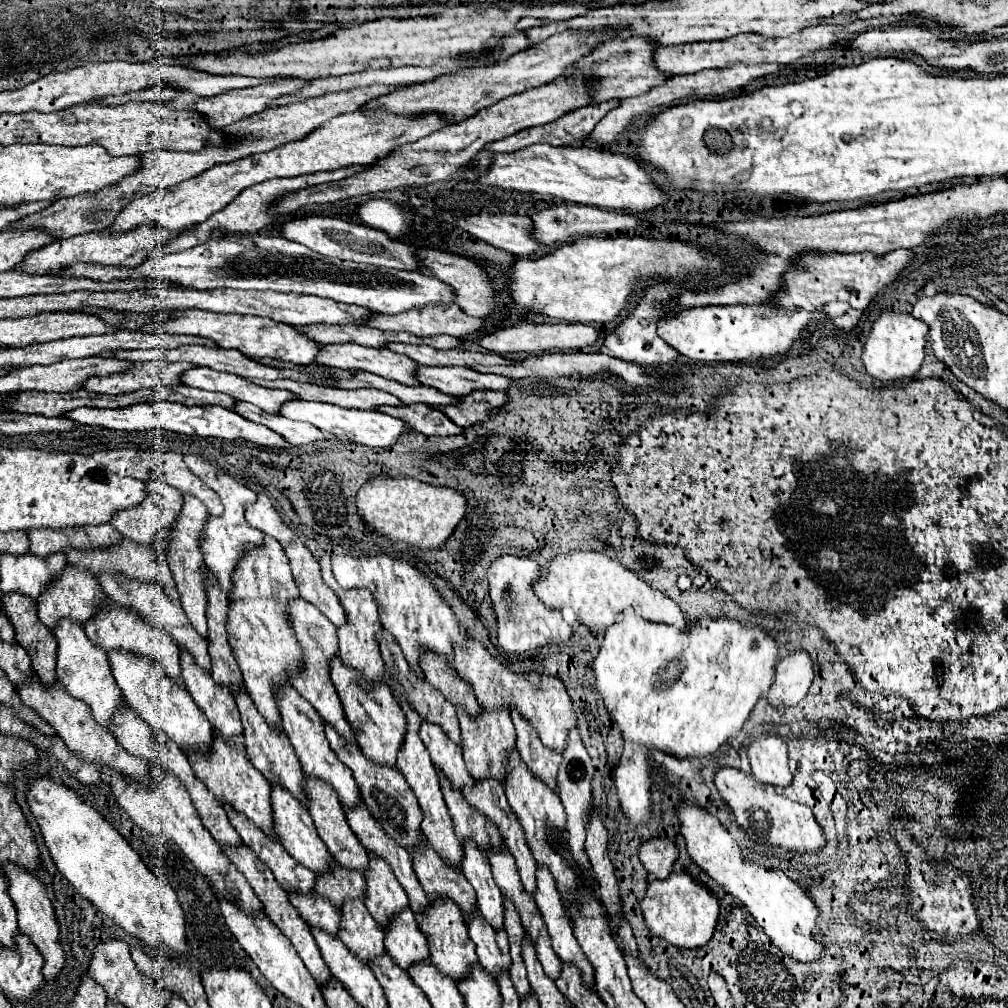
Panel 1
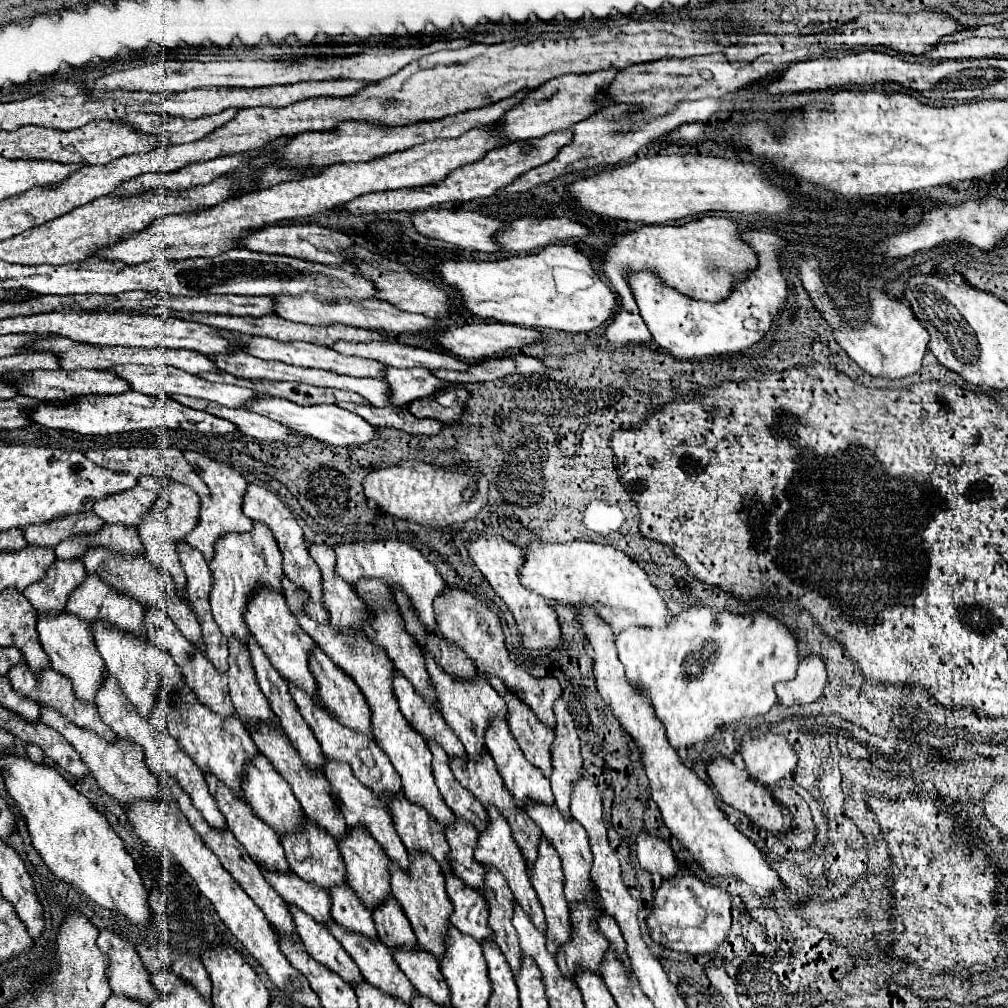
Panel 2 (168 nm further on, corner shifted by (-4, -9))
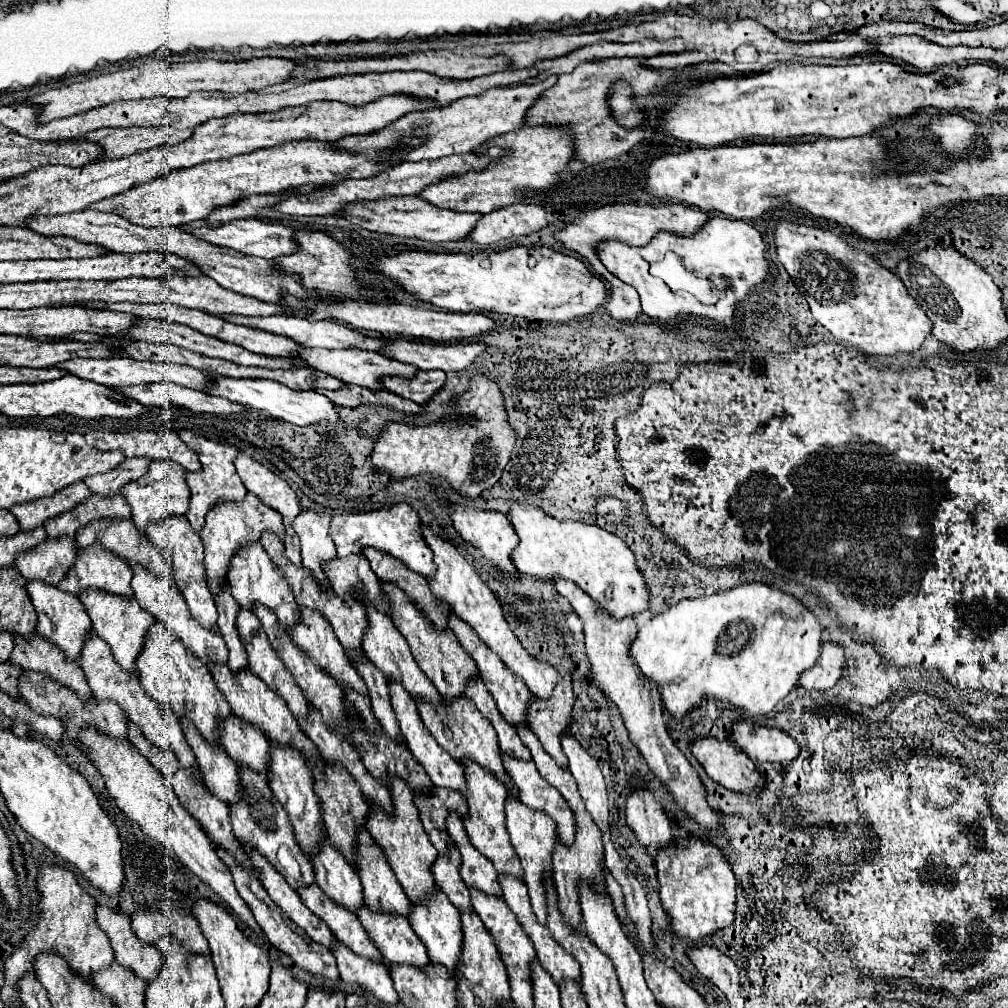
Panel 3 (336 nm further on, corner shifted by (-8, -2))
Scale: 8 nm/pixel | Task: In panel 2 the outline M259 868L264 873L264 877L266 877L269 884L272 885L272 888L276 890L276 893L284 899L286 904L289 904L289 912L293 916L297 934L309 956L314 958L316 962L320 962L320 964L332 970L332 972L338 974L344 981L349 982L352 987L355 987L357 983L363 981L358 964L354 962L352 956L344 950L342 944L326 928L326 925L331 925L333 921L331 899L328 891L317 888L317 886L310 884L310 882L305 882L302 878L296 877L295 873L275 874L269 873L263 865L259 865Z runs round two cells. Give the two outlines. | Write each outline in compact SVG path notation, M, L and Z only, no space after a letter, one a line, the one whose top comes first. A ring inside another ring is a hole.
M259 865L259 868L286 904L302 910L316 922L331 925L333 919L328 891L317 888L310 882L305 882L302 878L296 877L295 873L275 874L269 873L263 865Z
M291 905L289 912L293 916L299 939L310 957L338 974L352 987L363 981L358 964L344 950L337 938L332 936L325 924L316 922L314 918Z

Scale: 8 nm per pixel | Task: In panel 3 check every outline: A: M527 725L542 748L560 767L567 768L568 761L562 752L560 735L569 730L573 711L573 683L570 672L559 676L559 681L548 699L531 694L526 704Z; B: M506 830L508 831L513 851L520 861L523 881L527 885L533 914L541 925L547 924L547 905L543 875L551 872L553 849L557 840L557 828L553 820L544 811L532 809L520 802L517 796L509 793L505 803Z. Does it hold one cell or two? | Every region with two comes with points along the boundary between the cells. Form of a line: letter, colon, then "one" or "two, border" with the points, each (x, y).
A: one
B: one

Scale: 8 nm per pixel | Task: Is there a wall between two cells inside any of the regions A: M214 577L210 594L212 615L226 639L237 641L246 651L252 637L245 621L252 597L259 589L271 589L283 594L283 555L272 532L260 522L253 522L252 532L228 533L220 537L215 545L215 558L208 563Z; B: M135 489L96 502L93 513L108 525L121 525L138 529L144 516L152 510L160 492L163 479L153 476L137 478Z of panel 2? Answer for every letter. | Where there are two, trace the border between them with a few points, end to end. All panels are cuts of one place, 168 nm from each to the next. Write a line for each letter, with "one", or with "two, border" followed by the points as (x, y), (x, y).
A: one
B: one

